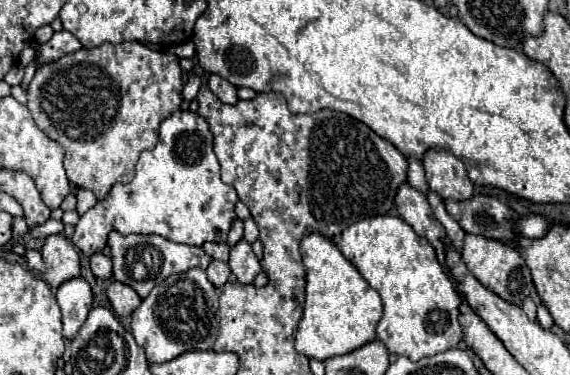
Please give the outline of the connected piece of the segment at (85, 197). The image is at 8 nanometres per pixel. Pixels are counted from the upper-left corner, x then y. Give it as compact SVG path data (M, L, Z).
M79 190L77 192L77 212L85 214L89 208L93 208L97 204L97 198L91 190Z

